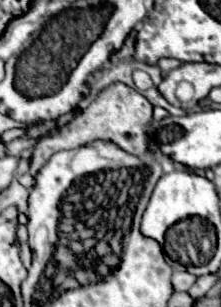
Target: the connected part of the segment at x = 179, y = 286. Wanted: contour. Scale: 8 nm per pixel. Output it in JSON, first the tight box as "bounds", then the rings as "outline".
{"bounds":[171,271,195,291],"outline":[[[177,271],[177,273],[171,275],[171,283],[173,283],[175,291],[189,291],[189,287],[195,283],[195,275]]]}

